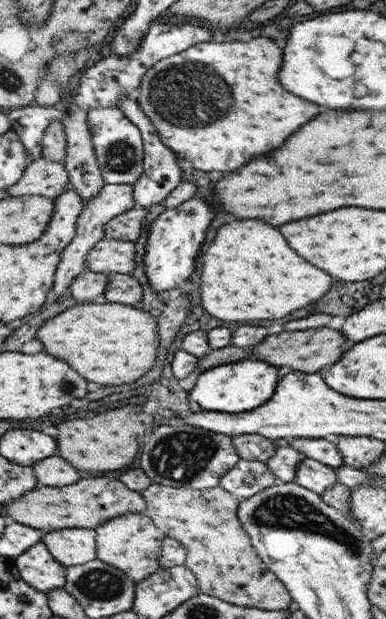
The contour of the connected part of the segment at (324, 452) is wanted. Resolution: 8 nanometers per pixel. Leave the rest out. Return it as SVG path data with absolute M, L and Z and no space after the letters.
M292 438L288 441L288 445L306 455L307 458L333 469L345 466L344 456L337 449L332 438Z

